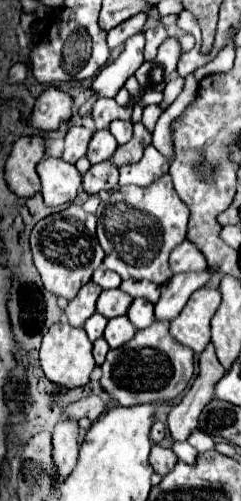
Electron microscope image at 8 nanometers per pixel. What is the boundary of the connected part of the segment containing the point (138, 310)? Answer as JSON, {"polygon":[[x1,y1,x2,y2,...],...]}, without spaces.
{"polygon":[[134,299,128,309,128,319,136,329,144,329,154,323,154,305,148,299]]}

